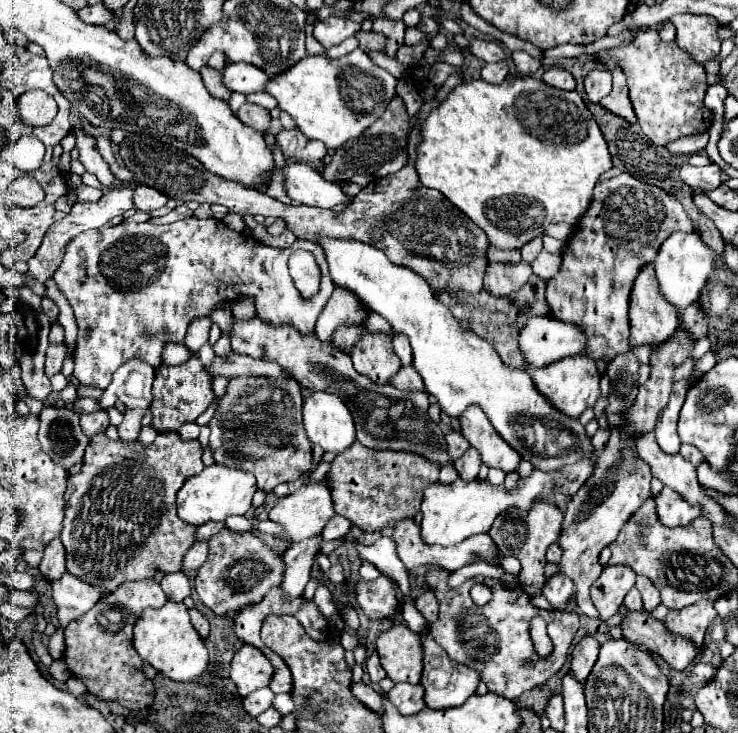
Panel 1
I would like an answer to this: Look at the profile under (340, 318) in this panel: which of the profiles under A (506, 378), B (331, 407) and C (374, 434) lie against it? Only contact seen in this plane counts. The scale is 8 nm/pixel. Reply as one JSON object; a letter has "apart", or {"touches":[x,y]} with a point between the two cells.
{"A":{"touches":[353,294]},"B":"apart","C":{"touches":[319,339]}}

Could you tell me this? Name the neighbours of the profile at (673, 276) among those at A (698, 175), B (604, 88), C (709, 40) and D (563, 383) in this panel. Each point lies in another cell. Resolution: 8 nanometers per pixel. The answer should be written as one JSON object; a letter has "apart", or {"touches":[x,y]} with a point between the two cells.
{"A":"apart","B":"apart","C":"apart","D":"apart"}

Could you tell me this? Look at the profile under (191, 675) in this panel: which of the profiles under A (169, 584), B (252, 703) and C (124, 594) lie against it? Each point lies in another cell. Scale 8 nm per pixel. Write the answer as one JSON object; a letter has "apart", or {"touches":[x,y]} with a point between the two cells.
{"A":{"touches":[175,601]},"B":"apart","C":{"touches":[137,621]}}

